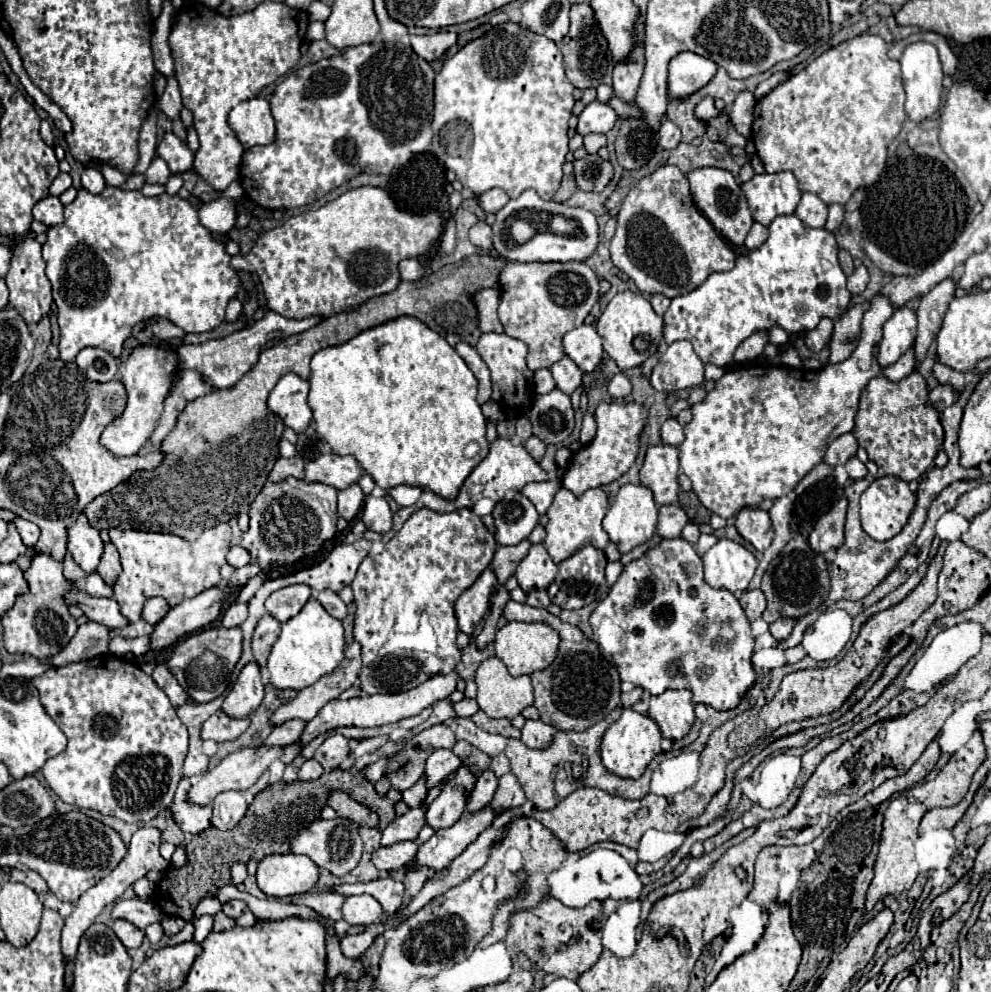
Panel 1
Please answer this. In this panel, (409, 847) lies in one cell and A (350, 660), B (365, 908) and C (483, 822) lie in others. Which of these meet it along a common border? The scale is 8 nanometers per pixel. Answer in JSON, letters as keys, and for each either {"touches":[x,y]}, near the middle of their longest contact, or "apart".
{"A":"apart","B":"apart","C":{"touches":[415,854]}}

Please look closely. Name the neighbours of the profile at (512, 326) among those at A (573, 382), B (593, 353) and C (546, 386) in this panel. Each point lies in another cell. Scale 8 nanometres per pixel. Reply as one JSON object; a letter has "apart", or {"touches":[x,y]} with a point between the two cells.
{"A":{"touches":[557,361]},"B":{"touches":[565,334]},"C":{"touches":[541,368]}}

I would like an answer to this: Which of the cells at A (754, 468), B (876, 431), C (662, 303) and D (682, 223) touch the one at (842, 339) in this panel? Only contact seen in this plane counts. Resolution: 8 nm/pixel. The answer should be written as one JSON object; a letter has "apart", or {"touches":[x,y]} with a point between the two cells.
{"A":{"touches":[857,338]},"B":"apart","C":"apart","D":"apart"}

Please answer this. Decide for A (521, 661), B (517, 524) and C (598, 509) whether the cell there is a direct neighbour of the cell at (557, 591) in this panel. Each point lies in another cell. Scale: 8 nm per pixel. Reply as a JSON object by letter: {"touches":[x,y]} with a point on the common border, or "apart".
{"A":"apart","B":"apart","C":{"touches":[578,549]}}

